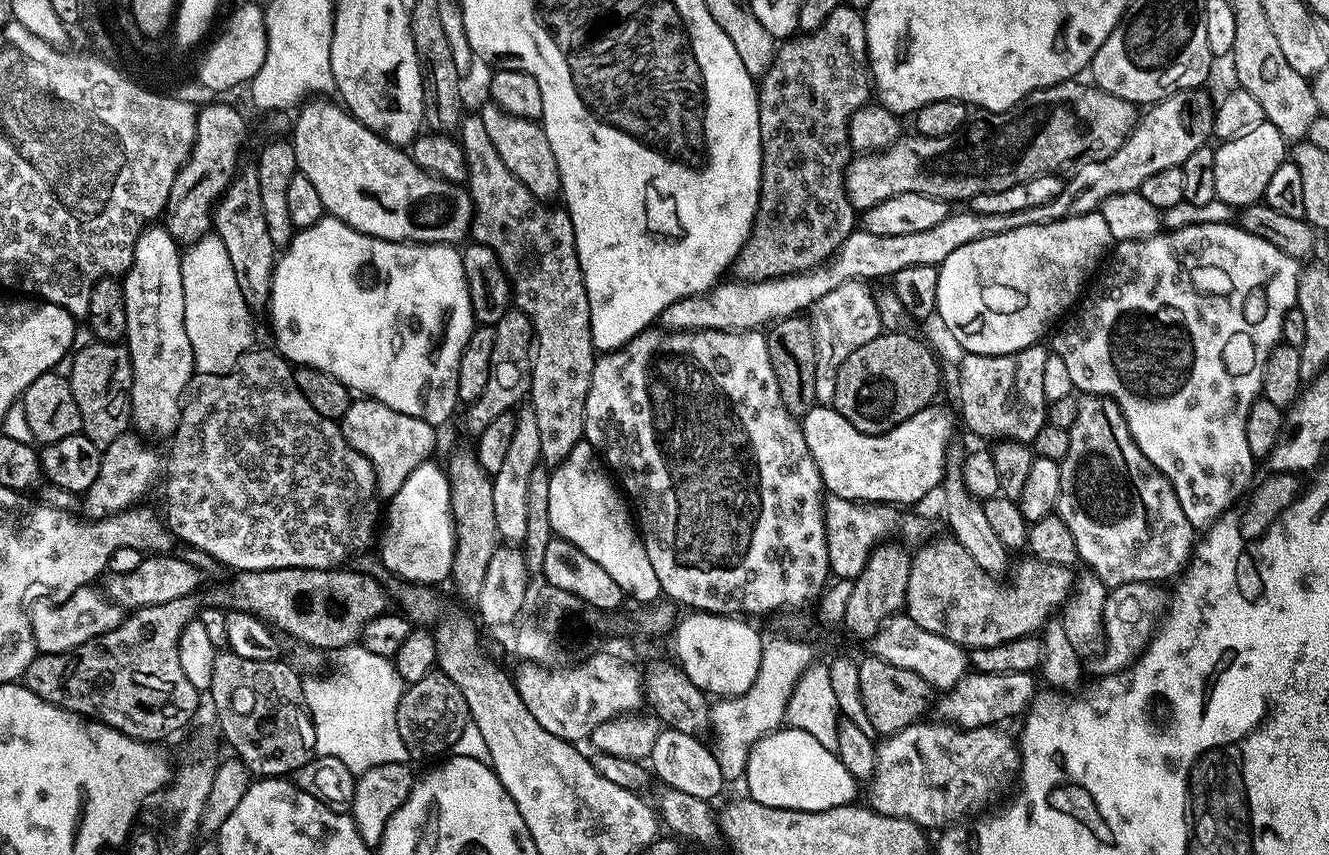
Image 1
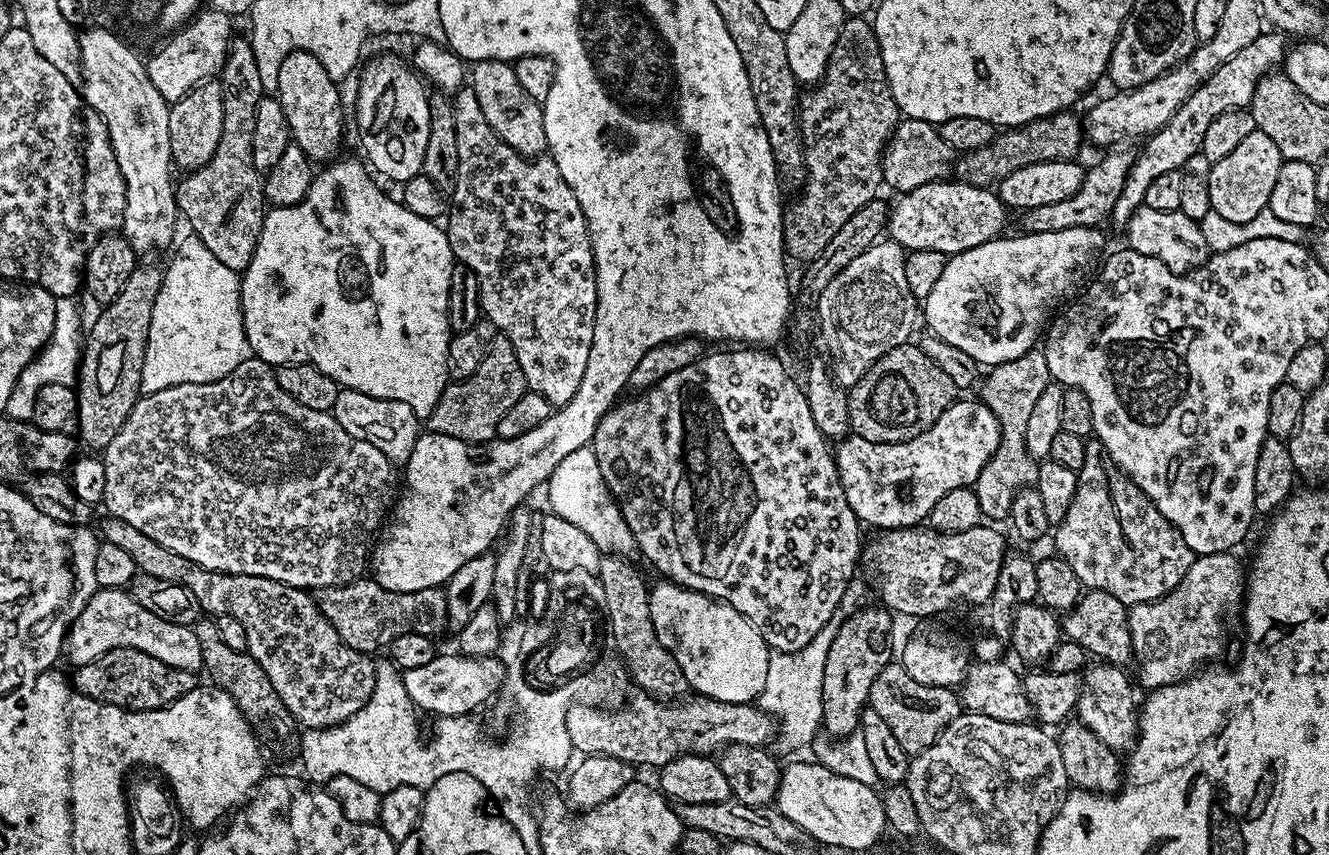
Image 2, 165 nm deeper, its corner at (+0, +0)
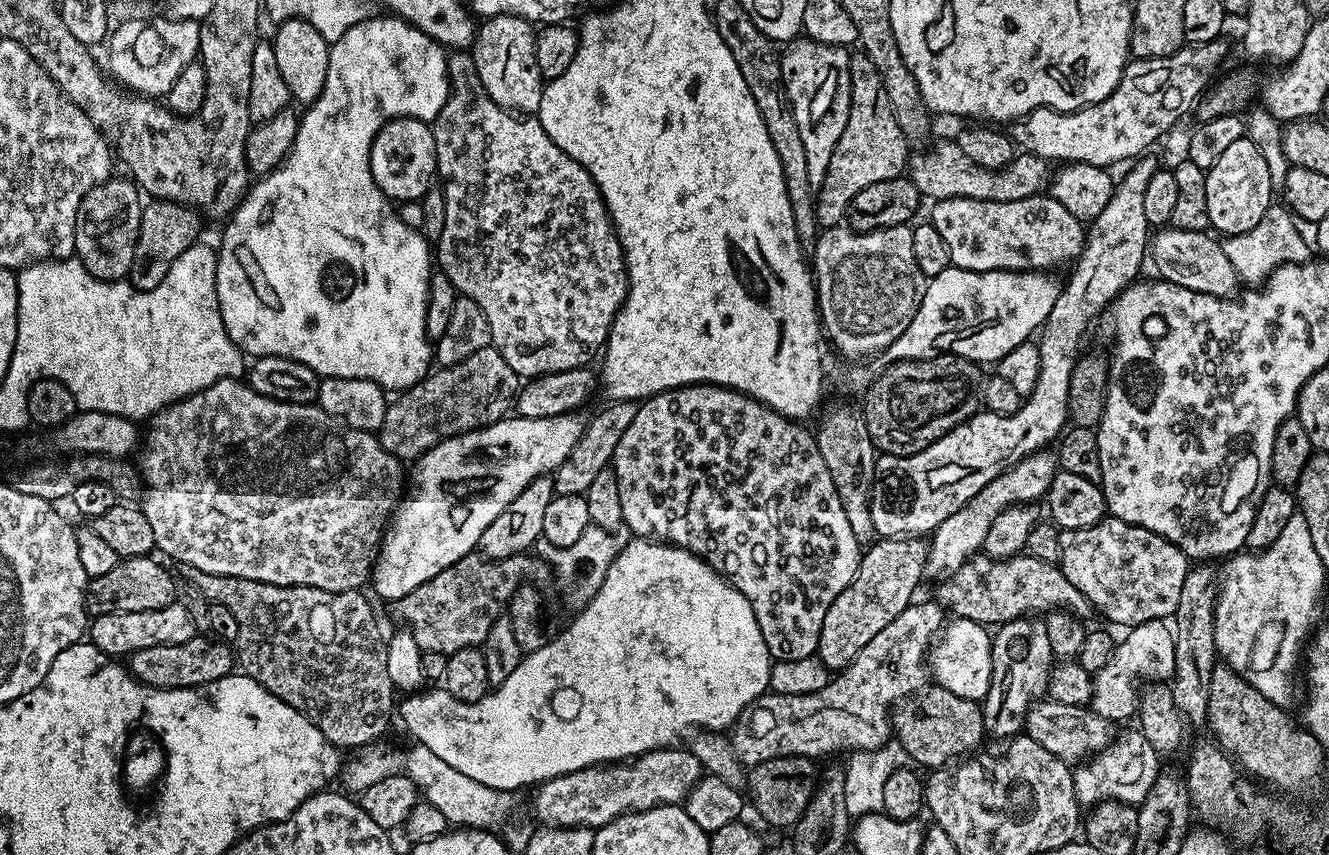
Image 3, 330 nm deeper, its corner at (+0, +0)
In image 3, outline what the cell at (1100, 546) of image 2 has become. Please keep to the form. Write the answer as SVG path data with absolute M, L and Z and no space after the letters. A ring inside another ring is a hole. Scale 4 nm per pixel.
M1109 515L1092 528L1061 531L1060 541L1062 558L1058 567L1062 574L1082 590L1088 603L1109 620L1109 625L1124 624L1125 629L1130 629L1142 622L1175 617L1190 557L1166 538Z

